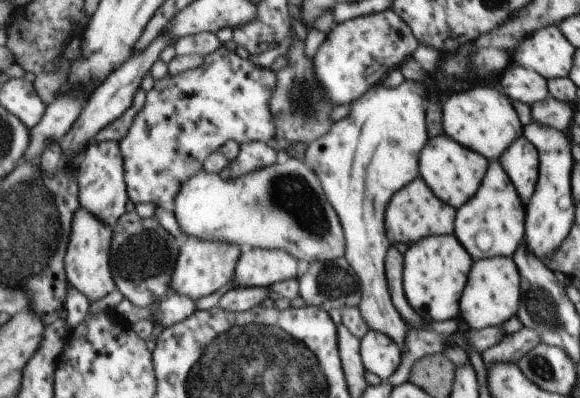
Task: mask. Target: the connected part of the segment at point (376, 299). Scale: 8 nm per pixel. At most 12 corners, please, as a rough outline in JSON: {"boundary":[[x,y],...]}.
{"boundary":[[382,82],[310,144],[362,318],[406,348],[385,211],[418,176],[428,91]]}

